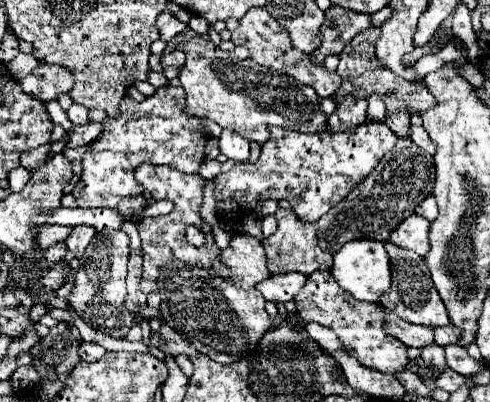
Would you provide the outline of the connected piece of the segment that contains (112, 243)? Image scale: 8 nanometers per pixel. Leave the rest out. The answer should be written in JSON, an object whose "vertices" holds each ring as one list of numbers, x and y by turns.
{"vertices":[[115,230,111,234,95,234,95,238,91,240,91,246,87,246,87,250,83,252,83,258,79,258,81,266,75,274,75,286,71,294,67,296,67,304,75,310,75,314,83,322,115,338,125,338,127,330,133,324,141,324,143,320,161,318,159,308,141,306,137,312,129,312,125,308,127,256,129,256,129,236,123,230]]}

